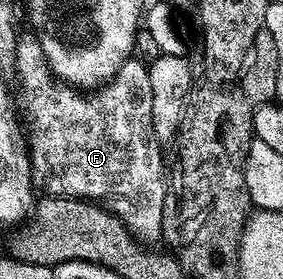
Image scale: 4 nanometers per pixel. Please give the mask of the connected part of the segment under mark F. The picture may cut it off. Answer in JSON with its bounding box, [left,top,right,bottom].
[17,34,167,242]

